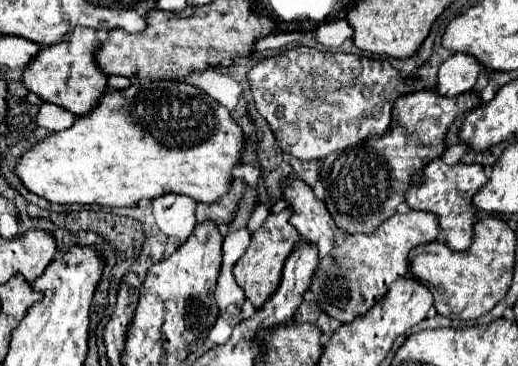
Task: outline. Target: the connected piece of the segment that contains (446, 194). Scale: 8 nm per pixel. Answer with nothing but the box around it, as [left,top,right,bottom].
[407,159,487,251]

